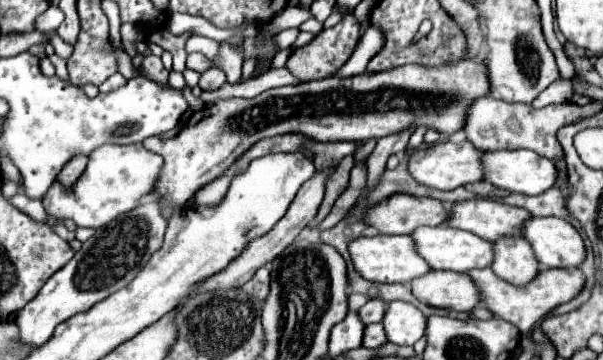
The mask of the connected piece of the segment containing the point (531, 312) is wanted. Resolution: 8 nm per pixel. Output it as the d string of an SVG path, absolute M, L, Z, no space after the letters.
M474 269L468 271L468 275L478 287L480 301L484 303L484 307L494 317L514 323L522 333L532 331L534 325L544 319L556 305L562 305L576 297L584 285L584 275L580 269L540 269L538 277L534 277L534 281L530 281L526 287L514 287L506 283L504 279L496 277L492 269Z

